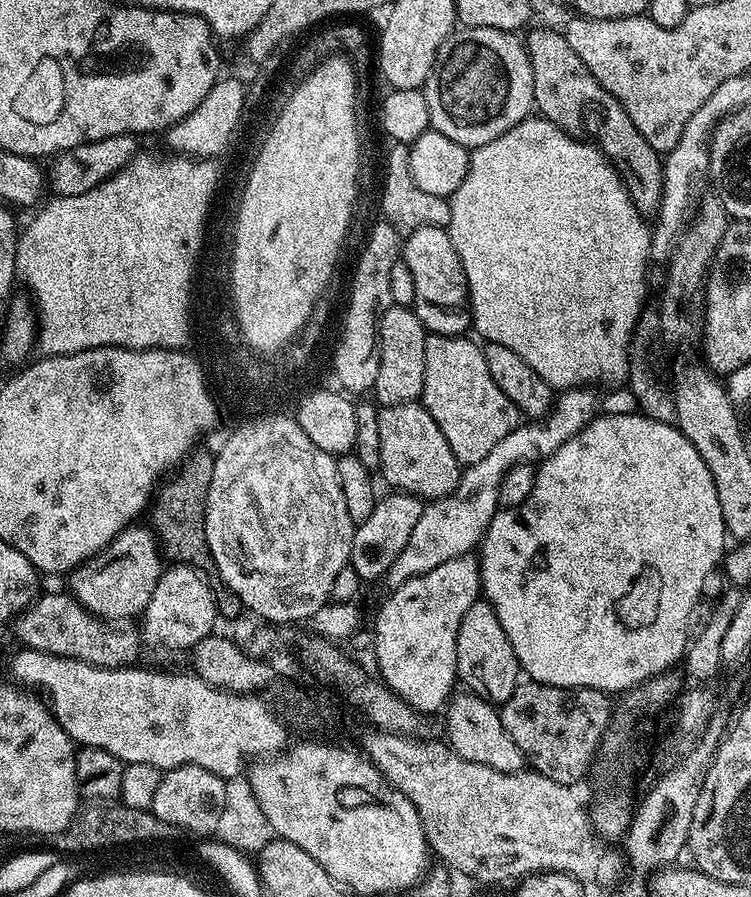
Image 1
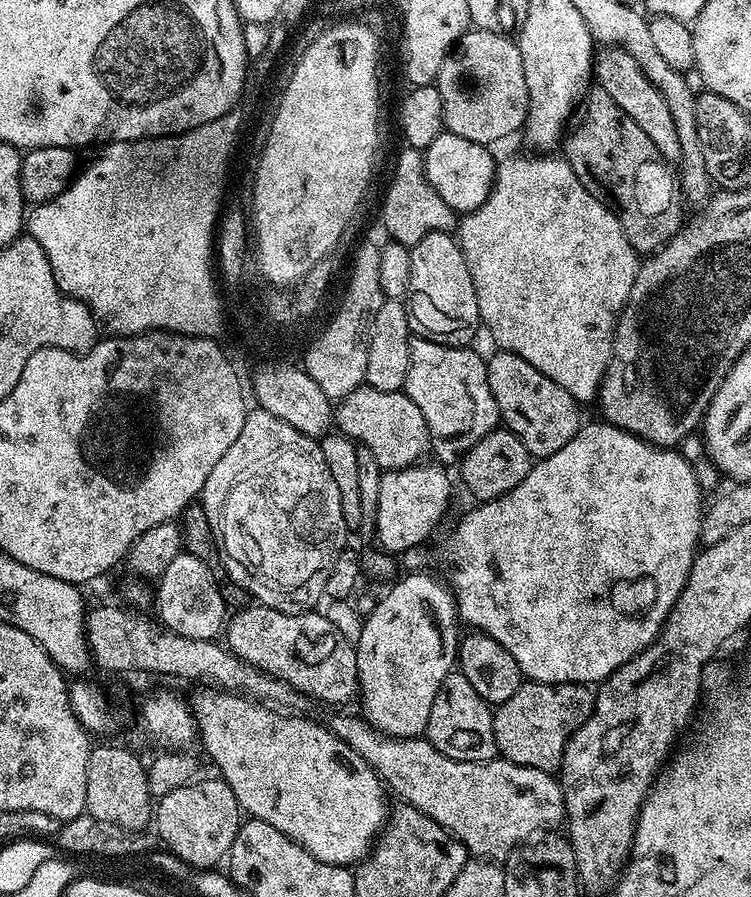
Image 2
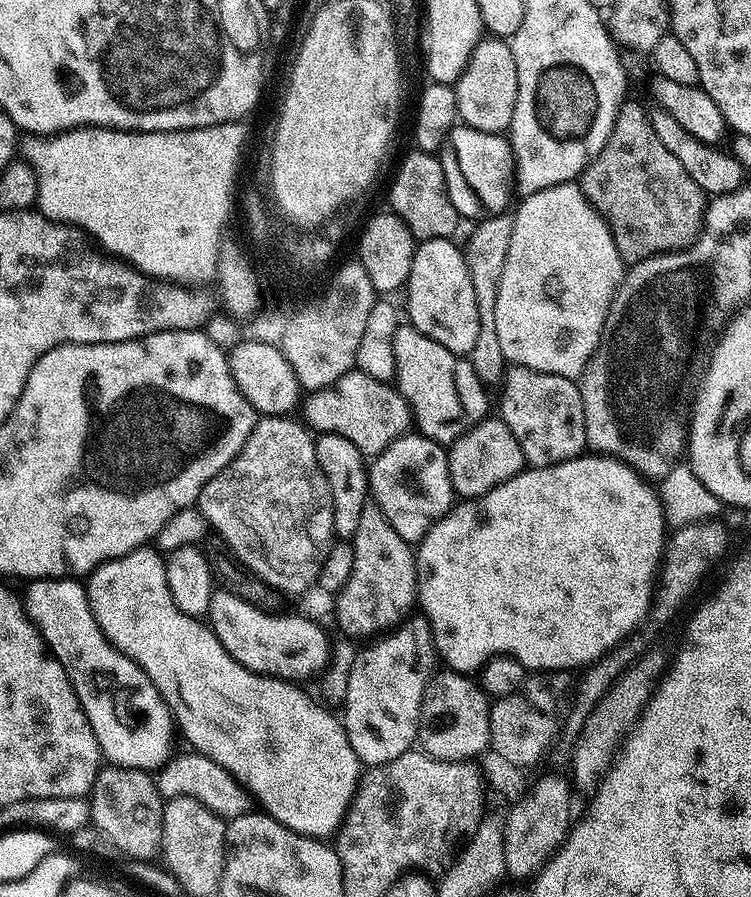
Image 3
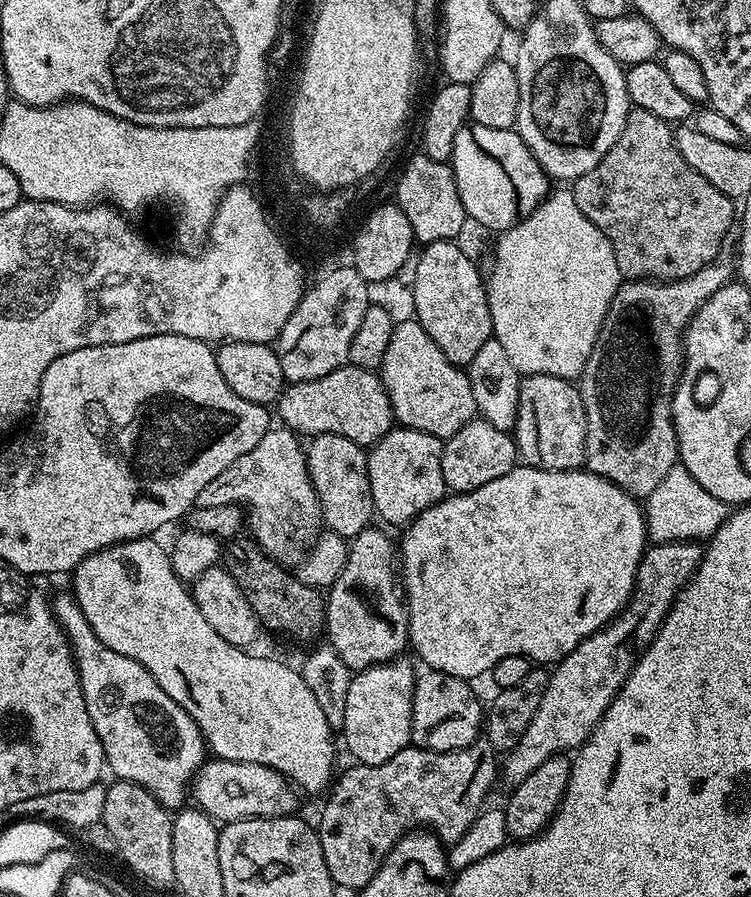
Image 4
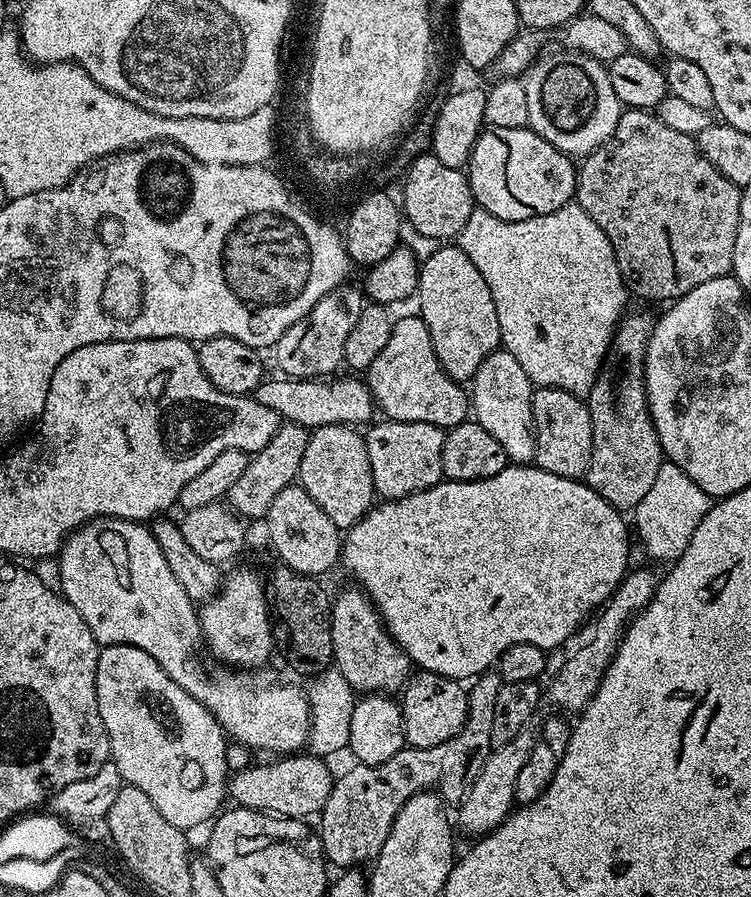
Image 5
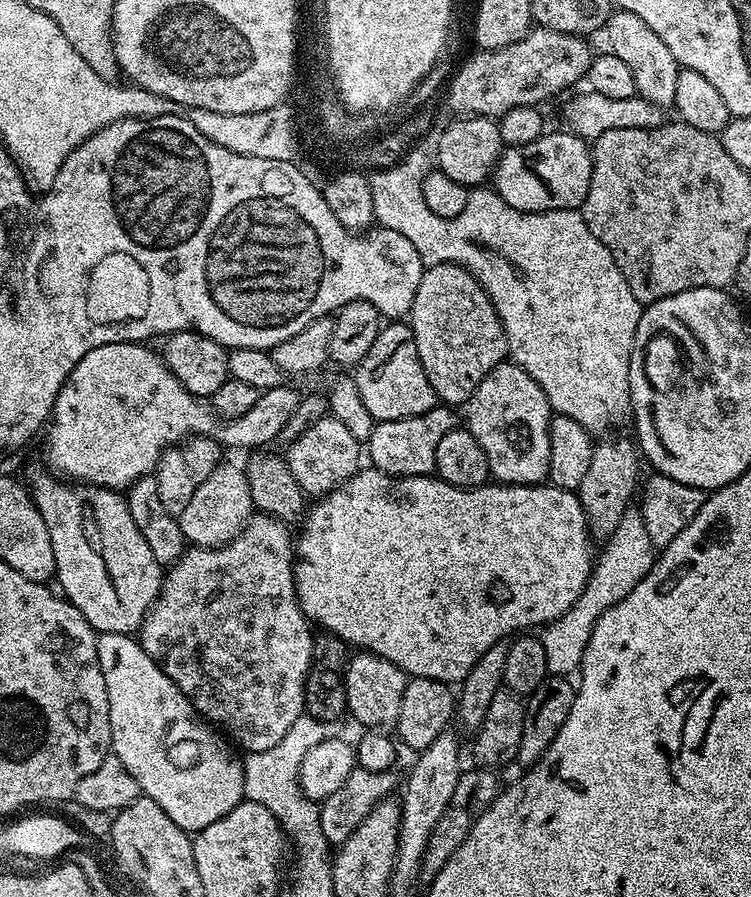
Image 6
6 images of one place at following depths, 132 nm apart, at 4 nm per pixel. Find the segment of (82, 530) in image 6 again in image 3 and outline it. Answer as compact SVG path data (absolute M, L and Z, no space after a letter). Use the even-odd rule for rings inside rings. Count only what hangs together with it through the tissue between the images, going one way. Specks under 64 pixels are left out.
M145 546L143 548L135 548L133 552L128 552L125 556L119 556L113 560L108 560L104 564L97 566L95 570L87 577L86 587L88 590L88 601L90 602L90 610L94 614L94 618L98 622L98 626L106 634L106 638L111 644L117 648L122 654L126 654L134 663L142 669L150 678L150 682L154 682L154 686L160 691L160 697L168 704L168 708L172 711L172 719L175 727L189 740L191 747L195 751L200 752L206 758L210 758L214 762L218 762L218 766L225 768L227 772L240 783L241 788L248 793L253 801L257 800L259 807L267 812L269 816L273 816L278 822L282 822L282 826L286 826L290 830L294 830L303 836L315 836L317 838L328 838L339 828L340 823L344 821L344 816L348 812L348 807L352 804L352 799L356 793L356 787L360 785L362 775L362 765L360 759L354 754L354 750L348 741L348 735L344 729L341 717L336 716L323 703L315 704L306 693L303 687L297 686L295 683L287 680L275 680L272 676L263 676L257 672L251 672L246 666L239 664L230 653L226 650L226 646L222 646L222 642L218 642L218 638L213 634L211 627L203 619L182 614L182 610L178 610L178 606L174 602L174 598L170 594L170 586L166 582L166 560L163 555L155 547Z

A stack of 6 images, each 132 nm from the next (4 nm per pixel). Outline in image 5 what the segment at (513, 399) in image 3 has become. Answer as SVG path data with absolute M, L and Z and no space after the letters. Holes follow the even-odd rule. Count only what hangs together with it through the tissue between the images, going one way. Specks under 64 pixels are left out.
M537 387L532 393L532 433L536 443L535 467L571 480L587 477L594 446L594 426L590 422L588 405L581 397L563 392L561 388Z

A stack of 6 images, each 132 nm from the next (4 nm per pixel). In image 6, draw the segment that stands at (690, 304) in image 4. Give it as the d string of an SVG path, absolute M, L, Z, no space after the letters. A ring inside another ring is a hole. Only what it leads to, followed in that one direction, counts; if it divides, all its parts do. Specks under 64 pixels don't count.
M615 436L601 439L604 441L595 445L590 467L586 469L582 486L578 490L580 505L588 519L589 533L596 542L607 540L610 534L614 534L614 530L618 530L618 522L630 510L631 504L628 503L631 502L632 495L637 495L638 485L642 480L642 460L638 455L637 445L629 437L628 441L624 436Z

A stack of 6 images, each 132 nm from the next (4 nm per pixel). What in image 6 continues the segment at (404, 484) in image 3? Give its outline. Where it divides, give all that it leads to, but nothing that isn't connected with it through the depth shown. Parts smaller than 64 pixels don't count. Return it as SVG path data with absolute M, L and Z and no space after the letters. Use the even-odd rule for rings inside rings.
M437 406L426 414L414 414L410 418L377 422L366 442L366 456L371 467L391 476L430 476L436 470L438 442L458 426L458 416L451 407Z

